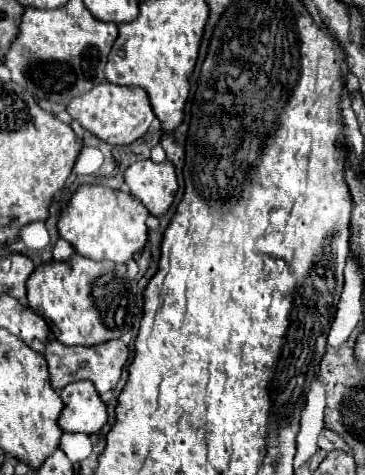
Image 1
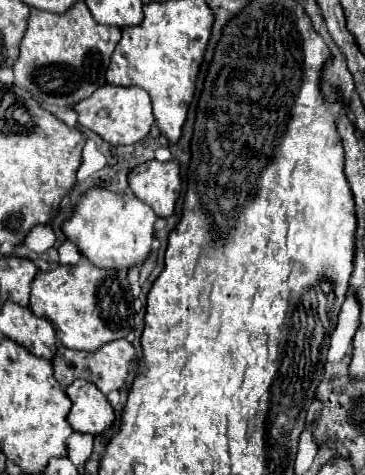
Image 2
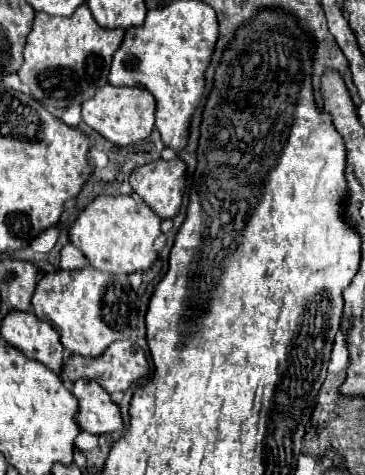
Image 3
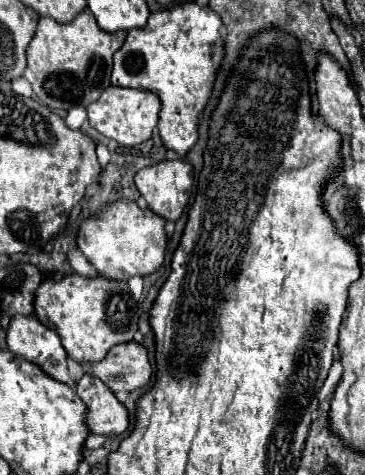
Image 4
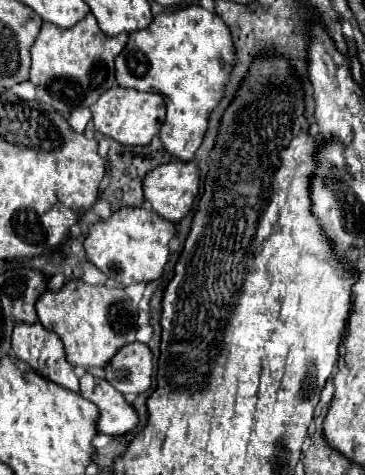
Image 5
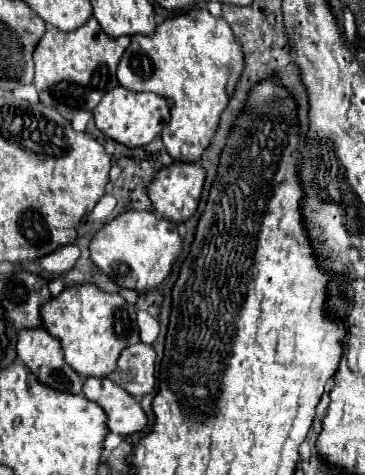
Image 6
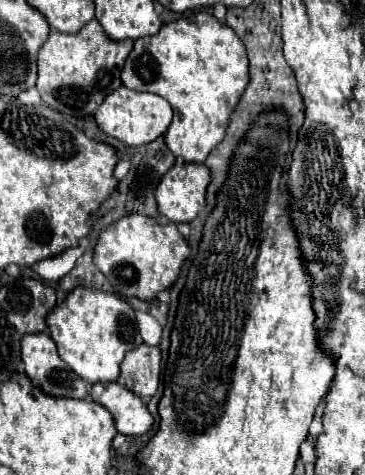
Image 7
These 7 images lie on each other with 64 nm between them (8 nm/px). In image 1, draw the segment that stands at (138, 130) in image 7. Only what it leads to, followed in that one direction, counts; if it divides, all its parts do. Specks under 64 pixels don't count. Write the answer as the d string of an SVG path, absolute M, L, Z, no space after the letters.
M102 82L92 90L70 100L66 112L82 124L90 134L108 142L108 144L130 144L136 138L144 136L154 120L154 112L150 108L148 94L140 86L116 86L110 82Z

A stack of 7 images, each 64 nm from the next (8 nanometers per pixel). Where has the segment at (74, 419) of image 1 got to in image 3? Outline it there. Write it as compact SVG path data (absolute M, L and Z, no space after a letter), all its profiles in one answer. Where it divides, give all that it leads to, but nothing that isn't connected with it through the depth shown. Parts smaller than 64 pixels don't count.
M76 380L72 394L80 406L76 412L76 424L80 430L90 434L122 430L122 416L118 406L112 402L110 394L104 392L94 380Z

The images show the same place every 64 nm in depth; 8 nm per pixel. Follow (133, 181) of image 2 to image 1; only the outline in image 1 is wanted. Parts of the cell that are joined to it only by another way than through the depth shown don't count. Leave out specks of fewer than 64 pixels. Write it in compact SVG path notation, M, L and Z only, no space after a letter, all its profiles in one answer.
M152 160L136 162L124 172L130 194L138 198L152 216L162 216L174 202L178 180L172 162L154 164Z

